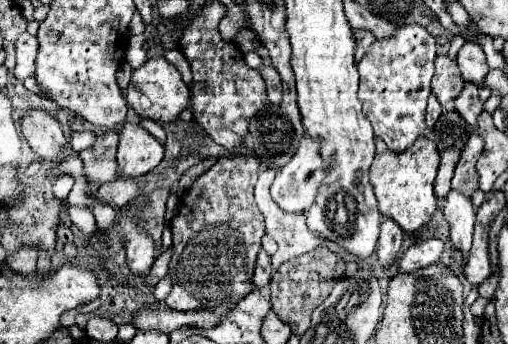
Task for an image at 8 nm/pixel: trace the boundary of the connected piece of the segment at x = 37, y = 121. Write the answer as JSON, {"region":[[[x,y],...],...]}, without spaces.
{"region":[[[41,108],[27,110],[19,120],[21,132],[29,142],[33,154],[43,162],[53,162],[63,152],[67,138],[61,130],[61,122]]]}

